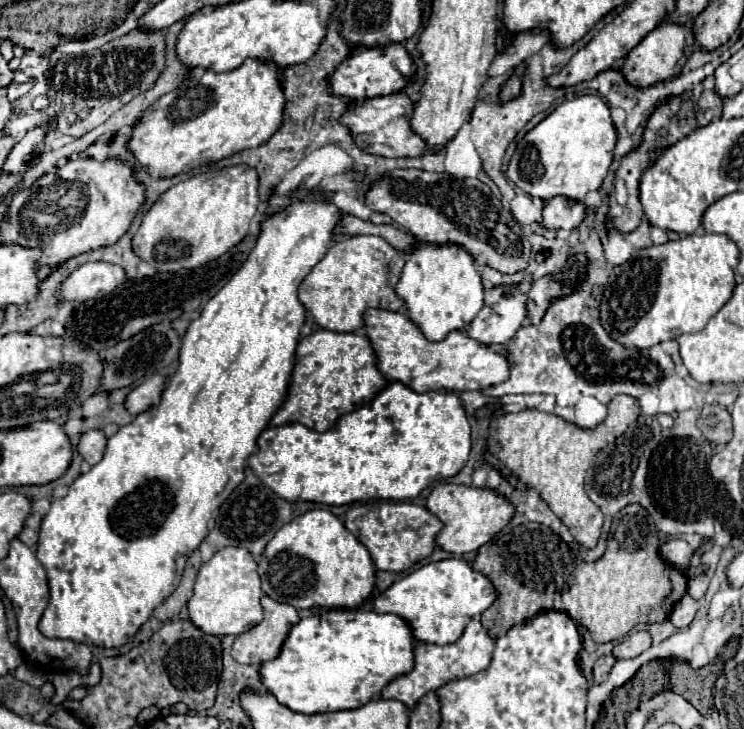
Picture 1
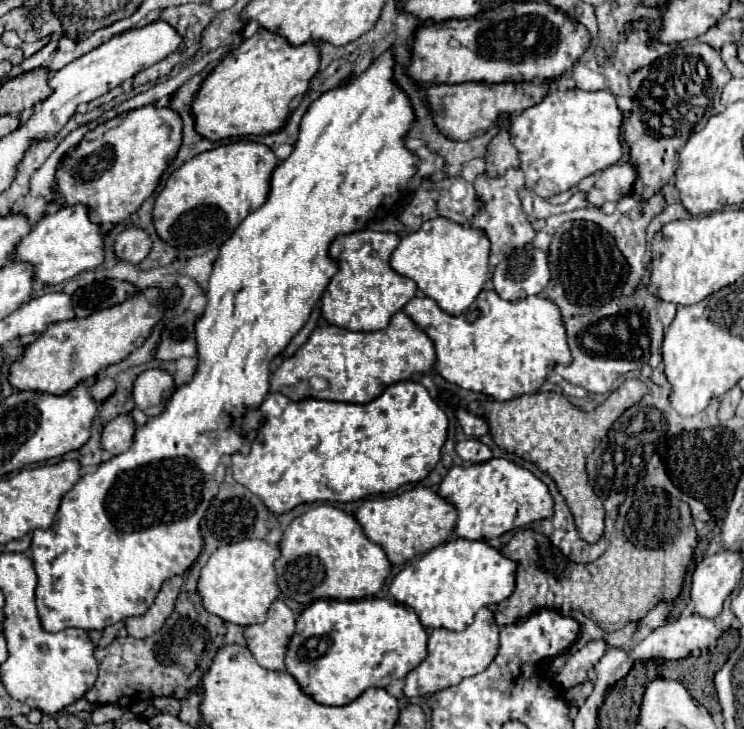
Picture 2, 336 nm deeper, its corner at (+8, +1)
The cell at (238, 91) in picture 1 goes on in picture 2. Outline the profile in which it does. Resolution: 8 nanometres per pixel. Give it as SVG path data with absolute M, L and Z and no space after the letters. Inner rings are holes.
M257 29L257 33L251 39L243 41L237 49L225 55L225 59L209 73L209 77L201 83L201 87L193 95L191 115L195 119L195 131L209 141L247 137L247 135L259 137L279 131L285 125L291 111L295 111L303 101L309 81L317 69L319 69L319 49L315 43L303 43L301 47L291 47L281 35Z

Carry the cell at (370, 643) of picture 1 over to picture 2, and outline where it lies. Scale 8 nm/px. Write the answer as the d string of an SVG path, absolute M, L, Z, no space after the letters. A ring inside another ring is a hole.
M389 599L361 601L313 601L297 619L295 635L287 647L285 671L295 677L301 691L321 705L347 705L367 687L387 687L393 679L403 679L427 655L427 631L417 613Z

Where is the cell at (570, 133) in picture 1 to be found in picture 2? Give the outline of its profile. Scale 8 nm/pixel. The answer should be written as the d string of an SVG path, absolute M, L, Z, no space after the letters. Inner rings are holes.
M551 91L539 105L525 109L511 121L511 133L527 189L549 199L575 187L595 171L615 165L623 155L619 141L621 121L623 115L609 91Z

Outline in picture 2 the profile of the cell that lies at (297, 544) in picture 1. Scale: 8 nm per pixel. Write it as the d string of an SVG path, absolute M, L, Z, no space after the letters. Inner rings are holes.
M317 505L285 529L279 543L281 557L275 561L281 595L303 605L315 599L363 599L375 595L385 583L391 563L383 549L371 543L353 515L333 507Z

